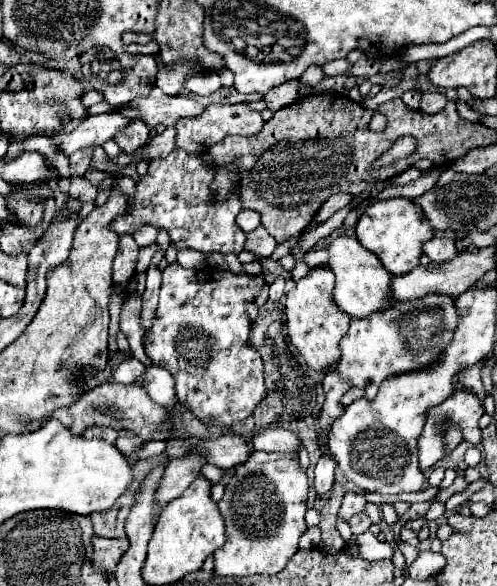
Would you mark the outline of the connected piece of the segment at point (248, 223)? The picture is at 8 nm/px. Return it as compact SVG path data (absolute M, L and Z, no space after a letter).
M241 210L237 216L237 224L243 232L253 232L261 224L261 216L255 210Z

